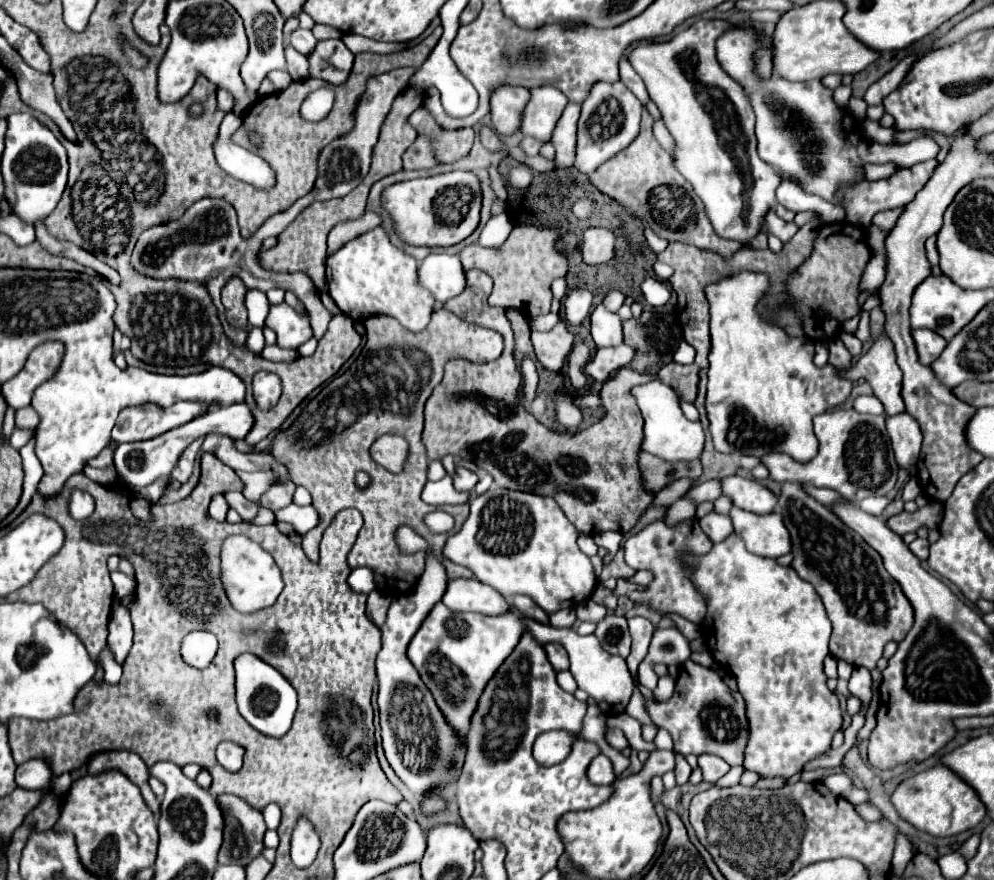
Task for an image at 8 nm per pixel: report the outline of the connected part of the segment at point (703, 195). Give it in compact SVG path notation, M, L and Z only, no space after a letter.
M698 20L688 30L674 34L668 42L638 42L630 48L628 60L644 80L652 102L662 112L662 120L676 144L672 152L674 168L692 184L696 196L704 202L714 232L720 238L748 244L762 232L764 216L776 208L774 192L782 180L756 152L754 112L748 96L716 62L716 38L728 28L732 28L732 24L724 20Z

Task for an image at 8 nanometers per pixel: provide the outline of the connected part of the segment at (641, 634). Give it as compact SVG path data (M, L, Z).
M630 618L628 624L630 624L630 634L632 634L632 652L626 658L626 662L628 662L628 668L630 668L632 676L638 680L638 674L636 674L638 664L648 654L648 646L650 646L654 626L646 618Z

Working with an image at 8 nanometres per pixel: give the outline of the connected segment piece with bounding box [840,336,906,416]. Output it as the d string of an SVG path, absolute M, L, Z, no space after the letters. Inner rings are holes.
M888 336L876 338L870 352L860 356L854 368L850 368L848 372L840 372L840 376L852 382L864 378L872 386L874 396L884 404L886 416L896 416L906 410L904 400L900 396L902 370L896 364L894 344L888 340Z

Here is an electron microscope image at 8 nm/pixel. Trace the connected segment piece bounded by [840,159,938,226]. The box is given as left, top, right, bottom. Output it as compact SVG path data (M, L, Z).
M930 159L920 162L920 164L914 164L914 166L908 166L908 168L900 168L894 176L884 178L884 180L876 180L876 182L864 180L860 184L846 186L844 188L846 192L840 192L844 208L846 208L846 220L852 222L852 224L856 224L856 226L868 226L870 220L872 220L872 216L876 212L898 208L898 206L906 206L924 188L924 184L928 182L928 178L934 172L936 164L938 164L936 159Z

